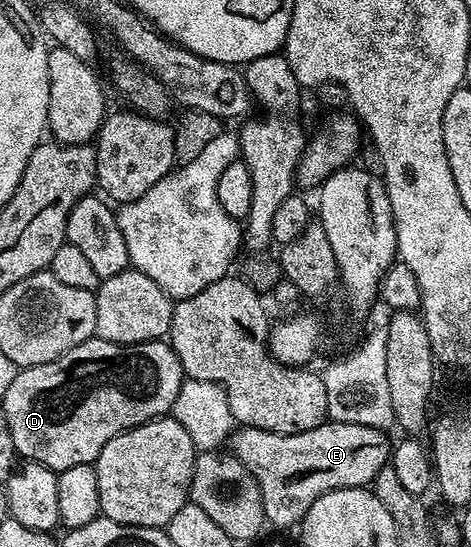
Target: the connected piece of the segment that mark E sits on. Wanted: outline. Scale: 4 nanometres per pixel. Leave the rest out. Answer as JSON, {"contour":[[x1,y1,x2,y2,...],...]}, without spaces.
{"contour":[[327,421,308,433,272,433,239,426,228,439,228,450,246,466,260,485,267,524,290,527,301,524,308,509,324,493,341,487,366,487,390,461,392,439,380,427]]}

